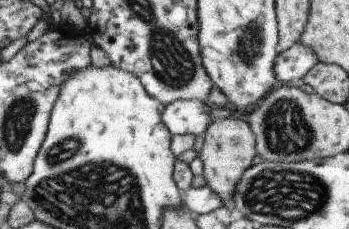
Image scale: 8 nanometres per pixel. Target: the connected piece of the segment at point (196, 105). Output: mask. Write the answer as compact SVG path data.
M180 99L167 105L164 124L173 135L205 134L211 125L209 112L212 106L198 99Z

